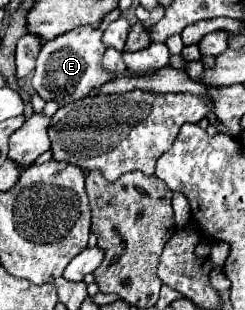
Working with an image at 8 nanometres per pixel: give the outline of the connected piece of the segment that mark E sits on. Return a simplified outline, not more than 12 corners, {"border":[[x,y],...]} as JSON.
{"border":[[101,29],[41,47],[31,87],[67,105],[123,77],[101,63]]}

